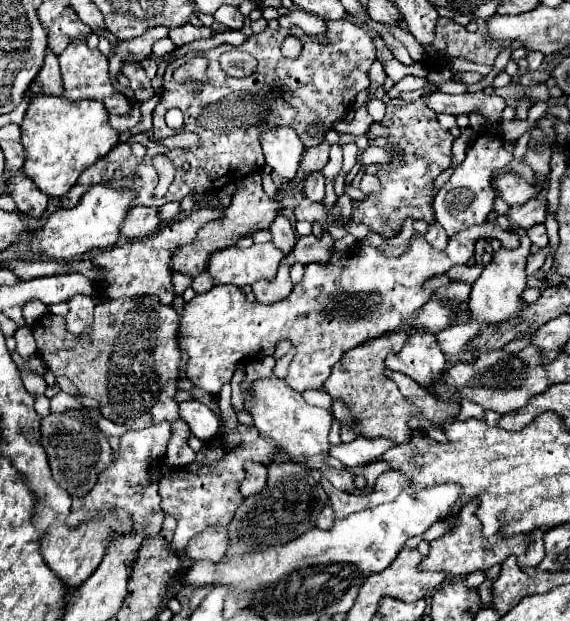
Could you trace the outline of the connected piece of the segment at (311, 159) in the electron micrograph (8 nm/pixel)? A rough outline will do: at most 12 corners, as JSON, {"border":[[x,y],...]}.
{"border":[[330,143],[306,149],[296,179],[288,183],[302,185],[304,175],[320,171],[328,161]]}

